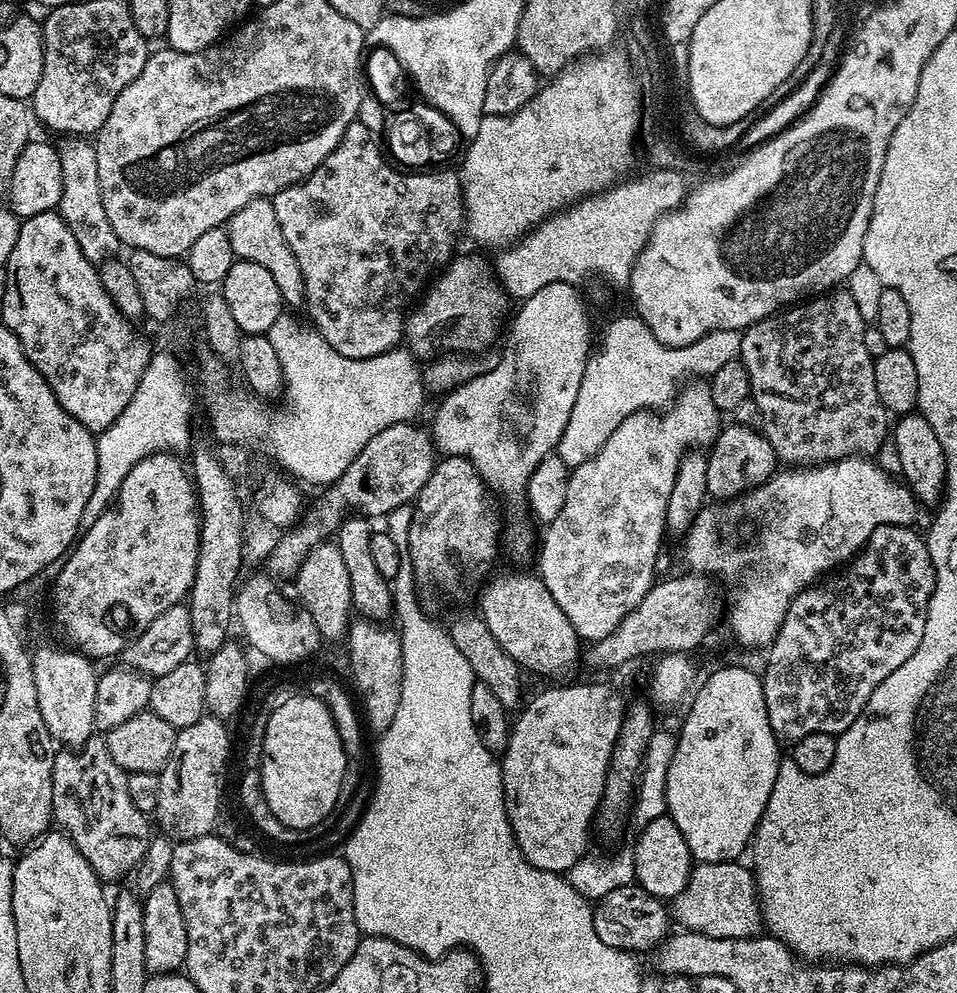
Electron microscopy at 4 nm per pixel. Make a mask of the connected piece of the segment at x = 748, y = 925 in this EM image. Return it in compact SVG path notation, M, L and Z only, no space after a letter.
M718 862L717 864L697 863L692 869L690 878L682 890L670 901L670 916L673 921L680 923L681 929L706 934L710 938L752 938L761 931L762 913L760 898L756 891L756 877L751 867L740 862Z

